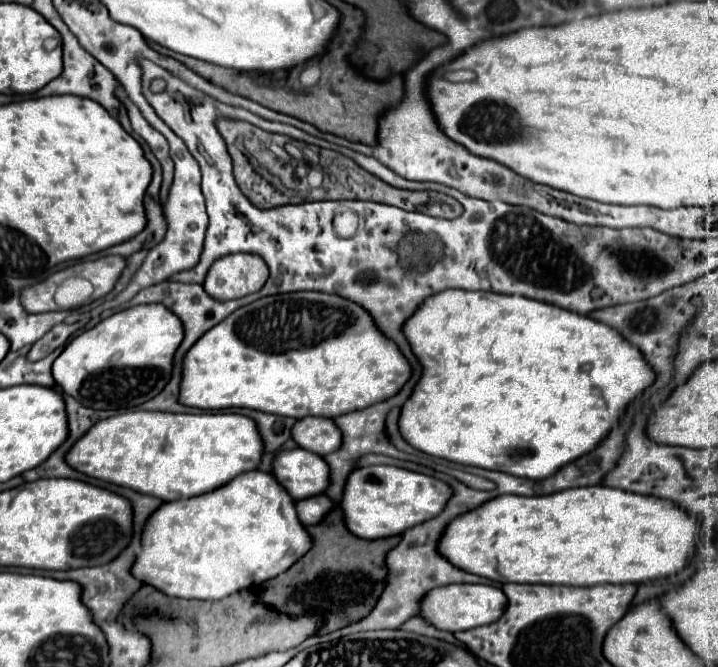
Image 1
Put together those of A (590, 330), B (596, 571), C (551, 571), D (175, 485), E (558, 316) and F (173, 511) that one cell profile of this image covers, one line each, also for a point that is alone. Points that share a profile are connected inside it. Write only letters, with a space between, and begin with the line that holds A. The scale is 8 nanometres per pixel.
A E
B C
D
F

